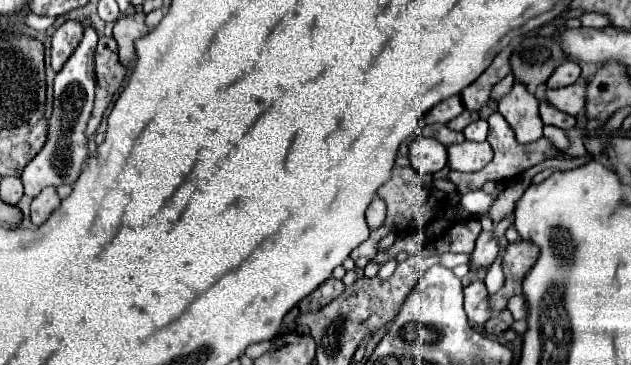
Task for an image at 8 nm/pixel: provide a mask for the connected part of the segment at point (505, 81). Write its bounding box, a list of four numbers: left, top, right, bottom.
[492,74,514,100]

